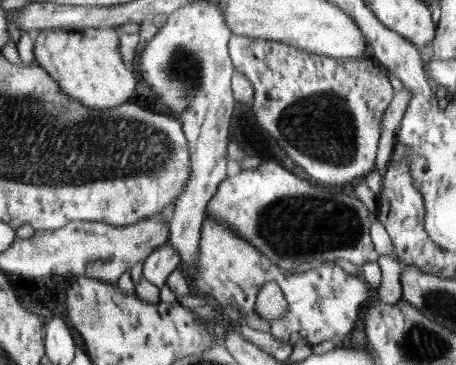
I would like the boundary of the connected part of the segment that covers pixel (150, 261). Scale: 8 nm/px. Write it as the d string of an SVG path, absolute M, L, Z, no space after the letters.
M165 244L153 249L152 255L146 257L142 277L161 289L181 264L182 259L178 251L173 246Z

